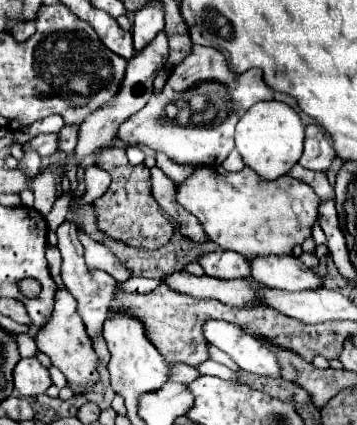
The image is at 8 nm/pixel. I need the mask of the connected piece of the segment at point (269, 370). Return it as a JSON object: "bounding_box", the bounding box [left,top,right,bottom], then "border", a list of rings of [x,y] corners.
{"bounding_box":[205,319,281,379],"border":[[[211,319],[205,323],[205,337],[225,351],[243,371],[269,379],[281,377],[281,365],[277,363],[275,353],[233,323]]]}

